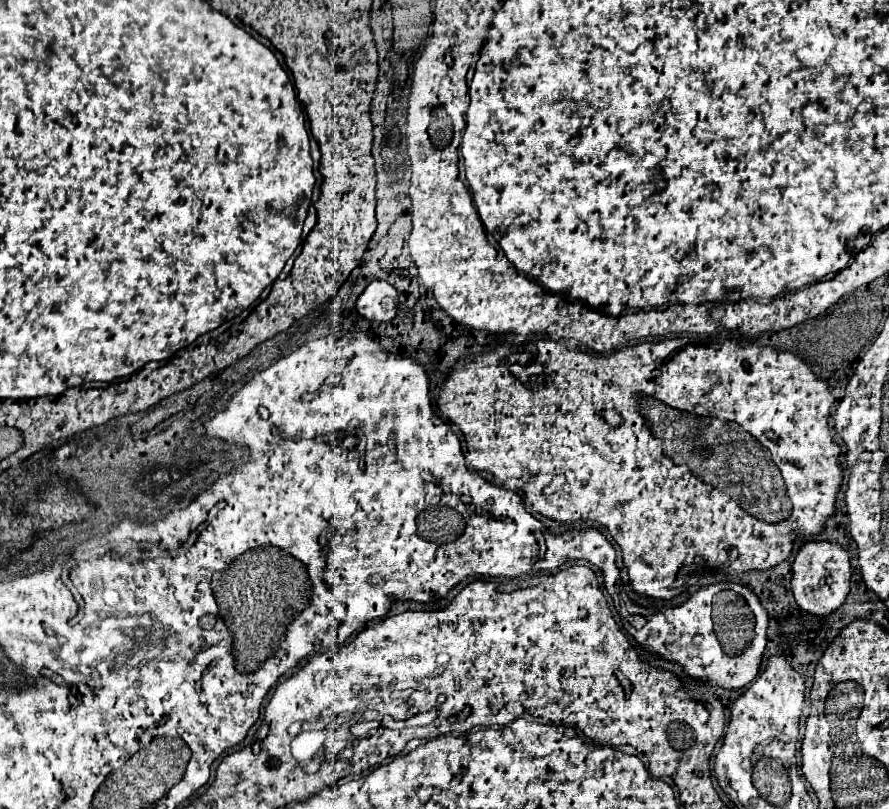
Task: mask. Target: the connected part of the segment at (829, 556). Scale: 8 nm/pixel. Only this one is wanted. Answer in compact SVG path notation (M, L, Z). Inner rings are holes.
M806 542L792 566L792 592L798 606L814 616L830 616L846 602L850 592L850 556L834 542Z

